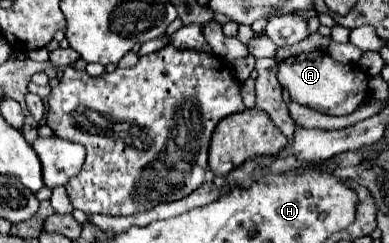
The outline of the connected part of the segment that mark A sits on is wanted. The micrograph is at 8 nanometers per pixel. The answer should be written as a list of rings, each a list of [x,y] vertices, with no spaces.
[[[326,51],[300,53],[278,65],[278,81],[292,101],[334,117],[348,115],[364,103],[368,97],[368,79],[368,73],[360,65],[342,65]]]

